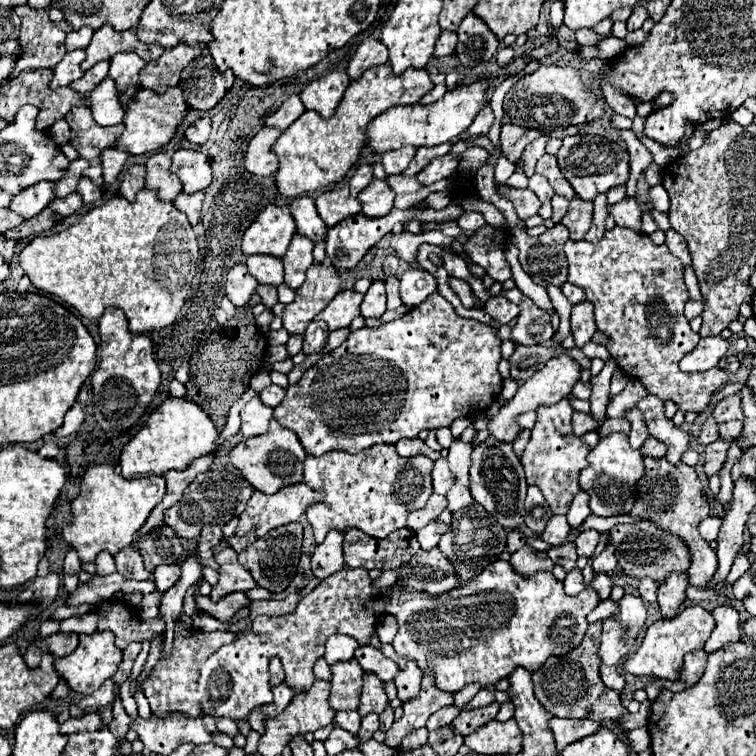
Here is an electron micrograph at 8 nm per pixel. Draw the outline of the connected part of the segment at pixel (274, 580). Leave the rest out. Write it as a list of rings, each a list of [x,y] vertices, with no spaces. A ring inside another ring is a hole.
[[[291,522],[287,526],[271,530],[267,536],[263,536],[263,538],[255,540],[251,546],[247,546],[239,554],[239,564],[251,572],[257,586],[267,588],[269,592],[283,592],[291,584],[291,580],[297,572],[297,564],[299,564],[299,556],[301,556],[301,542],[303,542],[303,528],[299,522]]]

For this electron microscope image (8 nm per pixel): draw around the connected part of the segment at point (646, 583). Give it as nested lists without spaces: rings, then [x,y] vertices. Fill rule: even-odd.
[[[643,578],[641,582],[639,582],[639,594],[643,596],[643,600],[647,602],[647,604],[657,604],[657,584],[653,582],[653,580],[649,580],[649,578]]]

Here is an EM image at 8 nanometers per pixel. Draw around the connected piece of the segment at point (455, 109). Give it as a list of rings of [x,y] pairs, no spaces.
[[[479,80],[469,86],[461,86],[455,90],[449,90],[441,100],[429,106],[395,106],[377,116],[369,128],[367,128],[367,148],[371,148],[377,154],[383,154],[387,150],[395,150],[401,146],[437,146],[443,142],[451,142],[461,132],[467,132],[467,128],[473,124],[479,110],[489,102],[489,82]]]

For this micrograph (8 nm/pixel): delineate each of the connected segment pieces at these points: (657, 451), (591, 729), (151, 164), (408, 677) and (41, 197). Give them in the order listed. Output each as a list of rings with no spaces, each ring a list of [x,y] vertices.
[[[651,438],[647,440],[647,448],[643,448],[643,456],[653,456],[653,458],[661,458],[667,454],[667,446],[657,440],[657,438]]]
[[[553,718],[549,722],[549,726],[553,730],[553,736],[555,736],[559,750],[563,750],[571,742],[577,742],[585,736],[595,734],[601,728],[593,720],[569,720],[569,718]]]
[[[165,152],[153,154],[145,164],[147,188],[155,190],[157,198],[163,202],[175,202],[177,194],[181,192],[181,184],[179,180],[175,180],[175,176],[171,176],[169,166],[171,166],[171,154]]]
[[[383,644],[381,652],[391,658],[397,666],[399,666],[399,672],[395,676],[395,686],[397,686],[397,698],[405,704],[413,698],[419,696],[419,690],[421,690],[421,678],[423,678],[423,672],[419,670],[419,666],[413,662],[413,660],[403,660],[403,656],[399,656],[393,646],[387,646]]]
[[[39,182],[39,184],[33,184],[31,188],[25,188],[23,192],[19,192],[13,198],[9,208],[13,212],[21,214],[23,218],[33,218],[43,208],[47,208],[53,198],[55,198],[55,186],[47,184],[47,182]]]

